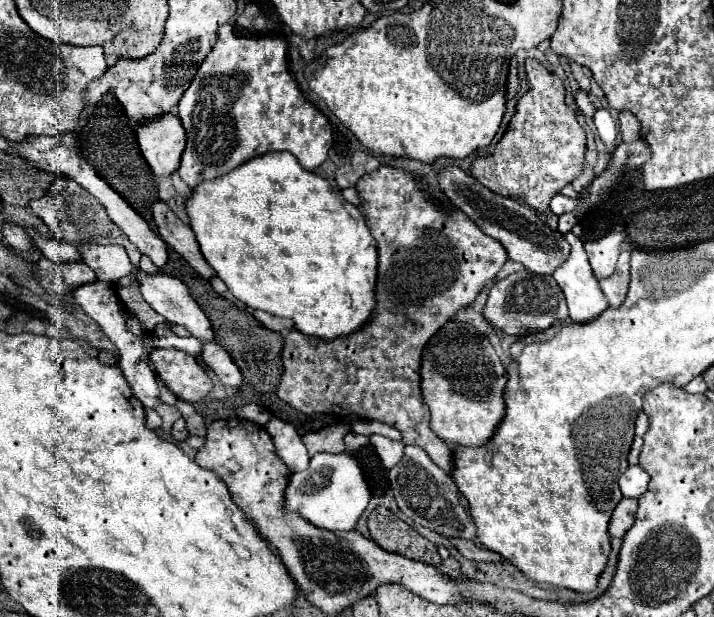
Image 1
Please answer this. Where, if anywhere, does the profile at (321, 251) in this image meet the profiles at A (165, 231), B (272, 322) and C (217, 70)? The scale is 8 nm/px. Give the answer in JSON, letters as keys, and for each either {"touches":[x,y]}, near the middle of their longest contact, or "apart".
{"A":{"touches":[201,251]},"B":{"touches":[276,315]},"C":{"touches":[255,157]}}

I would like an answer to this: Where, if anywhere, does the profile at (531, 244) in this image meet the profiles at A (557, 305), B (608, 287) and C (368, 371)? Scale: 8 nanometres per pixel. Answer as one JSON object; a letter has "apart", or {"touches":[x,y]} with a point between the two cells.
{"A":{"touches":[538,273]},"B":"apart","C":{"touches":[483,231]}}

